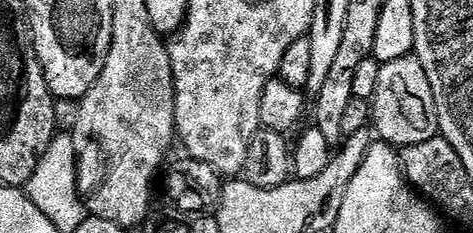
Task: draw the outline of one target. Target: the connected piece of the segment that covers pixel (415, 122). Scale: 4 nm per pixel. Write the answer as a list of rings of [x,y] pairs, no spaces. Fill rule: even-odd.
[[[413,54],[398,55],[402,56],[382,64],[380,82],[376,82],[376,94],[372,101],[372,124],[385,143],[404,149],[439,135],[438,111],[432,82],[428,82],[428,74],[424,66],[420,66],[418,57]]]

